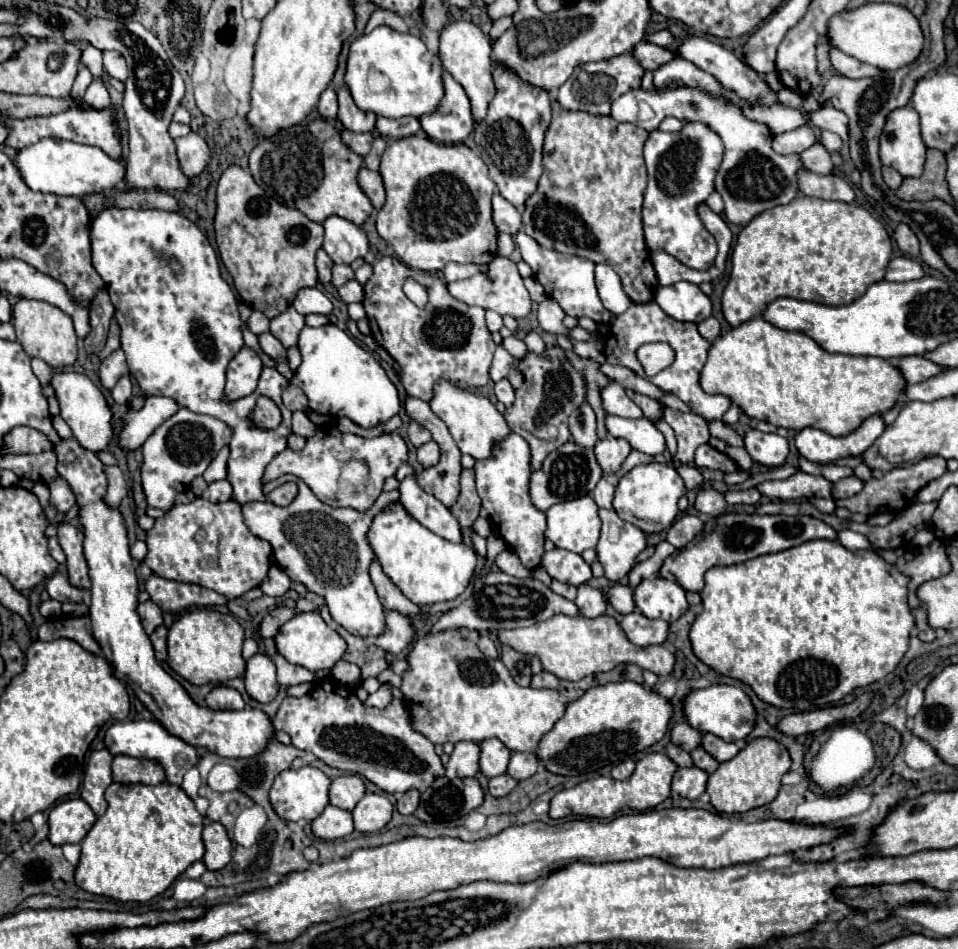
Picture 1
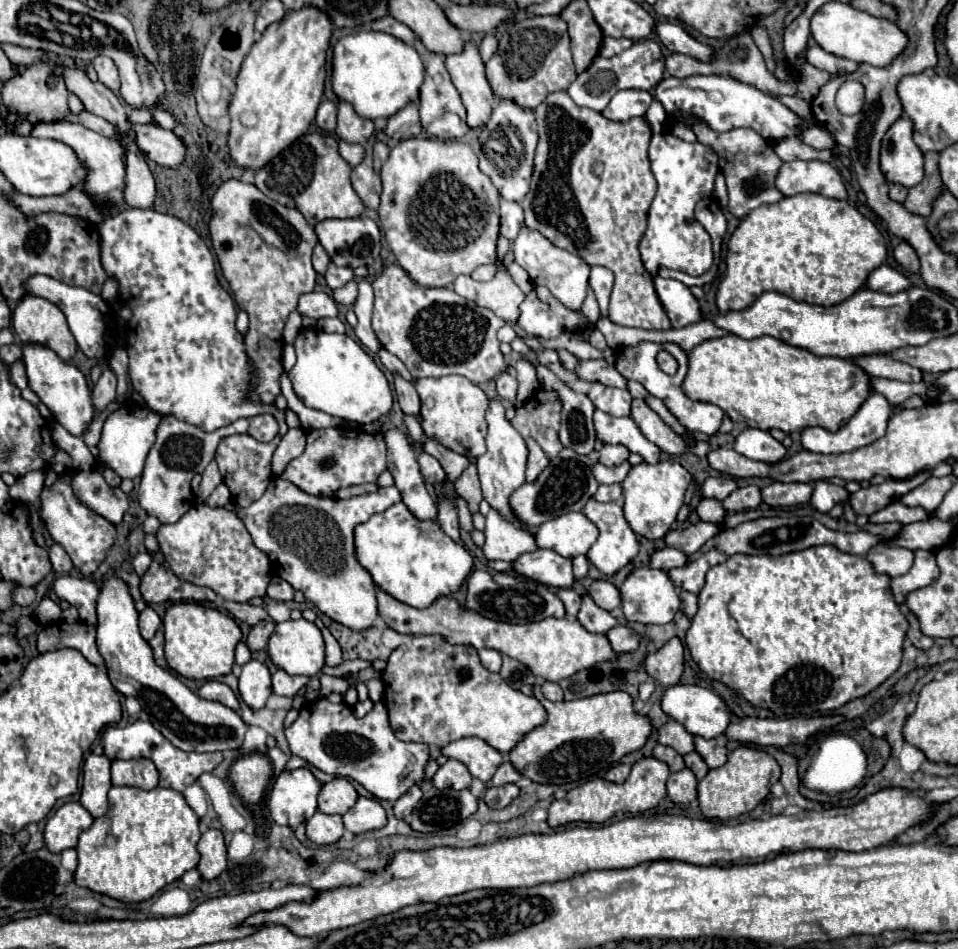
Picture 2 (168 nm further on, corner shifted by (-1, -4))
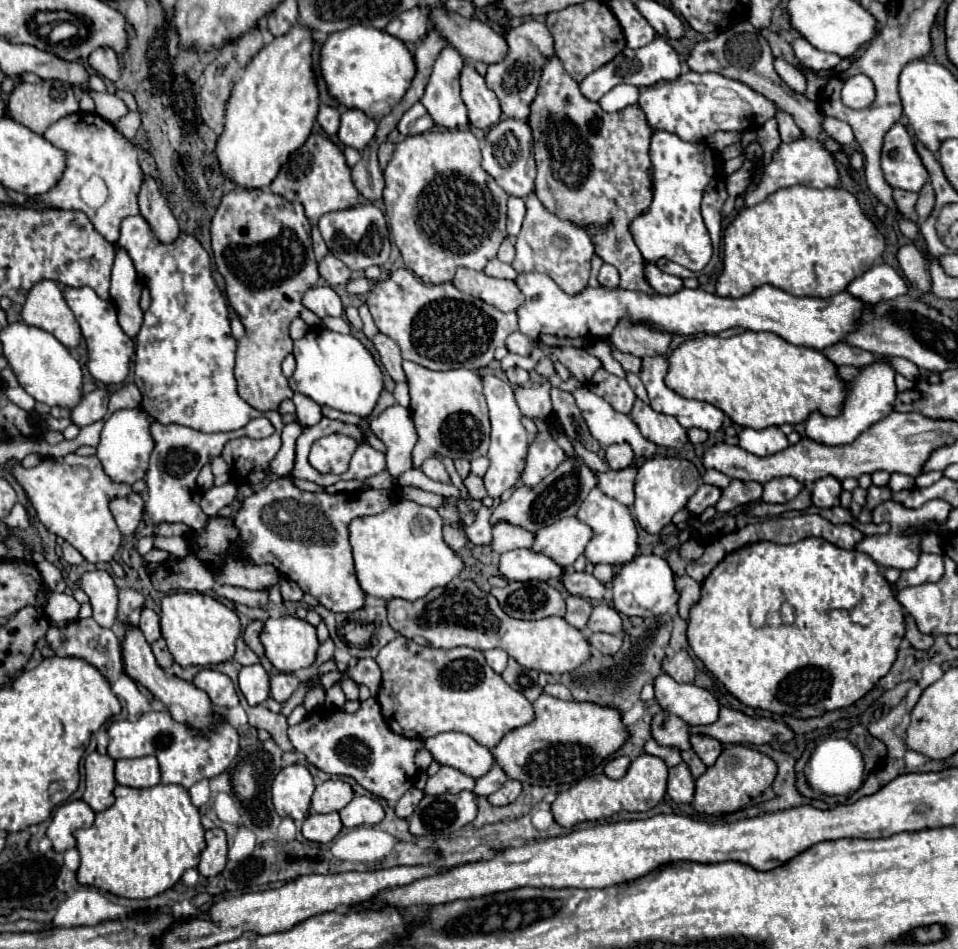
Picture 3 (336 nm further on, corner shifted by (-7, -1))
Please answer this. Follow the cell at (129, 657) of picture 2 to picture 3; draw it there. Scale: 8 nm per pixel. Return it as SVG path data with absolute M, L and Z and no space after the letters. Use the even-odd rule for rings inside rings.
M132 626L126 628L126 638L124 638L122 650L124 650L124 668L126 668L126 674L130 674L132 680L138 680L144 688L148 688L154 694L154 698L158 702L162 702L170 710L170 714L172 714L174 720L184 722L184 724L190 724L190 726L196 726L196 728L206 728L210 722L214 722L214 720L220 718L218 714L212 712L210 698L202 690L198 690L192 682L180 680L176 676L168 676L156 664L156 658L152 654L152 648L144 640L140 628L132 628Z

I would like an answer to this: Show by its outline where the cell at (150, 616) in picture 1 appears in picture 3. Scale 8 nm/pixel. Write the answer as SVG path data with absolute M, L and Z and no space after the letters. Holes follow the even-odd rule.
M142 608L142 612L140 612L140 630L142 630L148 644L154 644L162 636L160 634L160 618L154 610Z

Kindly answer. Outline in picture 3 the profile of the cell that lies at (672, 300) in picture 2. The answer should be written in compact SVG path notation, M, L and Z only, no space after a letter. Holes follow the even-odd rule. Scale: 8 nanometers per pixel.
M644 264L644 276L646 282L652 286L652 290L658 294L674 294L682 288L682 280L678 276L670 276L658 270L654 264Z

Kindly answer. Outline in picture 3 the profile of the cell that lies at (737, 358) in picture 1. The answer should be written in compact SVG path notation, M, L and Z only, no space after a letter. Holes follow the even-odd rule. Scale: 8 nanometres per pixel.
M746 330L732 338L720 338L716 334L706 334L700 338L690 338L670 350L668 356L666 386L684 398L694 398L720 408L734 424L742 428L762 430L768 426L798 424L804 422L810 412L820 410L824 416L840 414L846 390L844 382L836 376L836 366L818 350L806 346L794 346L774 332L752 332Z

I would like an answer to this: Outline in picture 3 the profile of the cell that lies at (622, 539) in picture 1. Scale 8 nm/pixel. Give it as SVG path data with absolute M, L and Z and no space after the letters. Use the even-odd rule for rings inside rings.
M594 488L588 498L582 502L582 506L576 512L576 518L584 524L588 524L594 532L592 540L586 544L584 556L592 562L592 564L626 564L636 556L636 524L632 520L630 508L626 508L624 504L616 502L614 498L608 498L600 488Z

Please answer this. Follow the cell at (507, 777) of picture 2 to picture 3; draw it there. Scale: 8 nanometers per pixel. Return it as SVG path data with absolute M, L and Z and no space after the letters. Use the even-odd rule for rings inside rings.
M494 764L482 778L476 780L476 786L474 786L472 792L474 792L476 796L490 796L490 794L496 792L506 780L508 780L508 776L504 774L504 770L502 770L498 764Z

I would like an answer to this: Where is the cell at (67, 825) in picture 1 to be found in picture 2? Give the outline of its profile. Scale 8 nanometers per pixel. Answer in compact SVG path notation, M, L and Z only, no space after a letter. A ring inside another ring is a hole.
M64 803L46 823L44 841L52 853L76 847L78 835L92 825L94 817L80 803Z

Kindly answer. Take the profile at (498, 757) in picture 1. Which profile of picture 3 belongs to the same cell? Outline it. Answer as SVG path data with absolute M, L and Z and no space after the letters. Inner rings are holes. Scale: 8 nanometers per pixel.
M442 732L426 738L424 748L440 766L452 766L472 778L484 776L494 764L490 748L480 746L468 734L460 732Z

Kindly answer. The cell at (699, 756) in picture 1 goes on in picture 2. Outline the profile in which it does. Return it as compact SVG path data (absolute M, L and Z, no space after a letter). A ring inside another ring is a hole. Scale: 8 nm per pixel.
M696 751L684 755L684 761L686 761L686 767L688 767L688 769L698 777L698 779L706 777L706 773L708 773L708 765L704 763L704 759L702 759Z

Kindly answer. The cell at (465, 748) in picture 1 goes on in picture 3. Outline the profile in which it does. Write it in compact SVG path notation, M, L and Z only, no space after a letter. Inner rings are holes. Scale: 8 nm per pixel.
M442 766L434 776L428 778L424 794L432 794L432 796L444 794L444 792L458 794L462 790L474 790L474 778L458 772L456 768Z

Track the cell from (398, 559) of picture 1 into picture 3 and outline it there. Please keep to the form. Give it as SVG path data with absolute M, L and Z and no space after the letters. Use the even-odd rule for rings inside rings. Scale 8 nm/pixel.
M402 498L380 514L354 518L348 532L356 578L368 596L386 602L392 598L418 600L432 588L446 586L462 570L462 560L442 538L442 518L430 506L420 506Z

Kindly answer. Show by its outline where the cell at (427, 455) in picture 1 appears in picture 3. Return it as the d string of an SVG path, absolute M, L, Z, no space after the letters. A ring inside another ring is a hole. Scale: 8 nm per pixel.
M428 458L428 460L422 464L420 470L422 470L428 478L432 478L432 480L438 480L438 482L450 482L448 472L446 472L444 464L442 464L438 458Z

